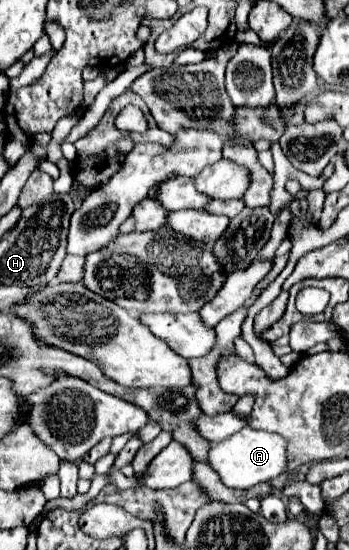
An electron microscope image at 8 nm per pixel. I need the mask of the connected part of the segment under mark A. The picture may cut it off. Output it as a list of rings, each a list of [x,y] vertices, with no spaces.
[[[245,426],[245,428],[241,428],[241,432],[235,432],[233,436],[229,436],[229,440],[223,440],[223,442],[217,442],[211,446],[209,466],[215,470],[221,484],[225,484],[227,488],[247,490],[255,484],[271,482],[287,466],[285,438],[281,438],[279,434],[259,432],[259,430]]]

